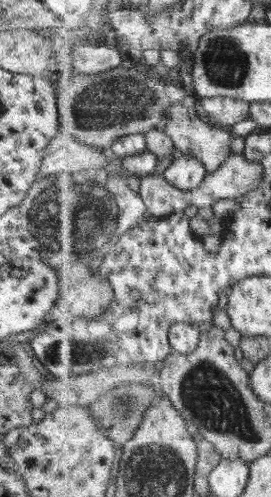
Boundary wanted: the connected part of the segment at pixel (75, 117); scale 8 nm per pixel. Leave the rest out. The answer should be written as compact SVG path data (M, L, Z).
M124 52L126 63L110 71L96 75L74 74L63 64L48 67L49 79L53 88L53 96L58 99L59 124L57 136L61 151L66 151L71 139L89 147L99 147L111 150L113 143L127 135L145 134L156 130L157 125L165 123L165 114L169 108L183 102L188 92L176 82L172 82L168 73L164 76L156 74L145 64L144 59L135 57L130 52Z

